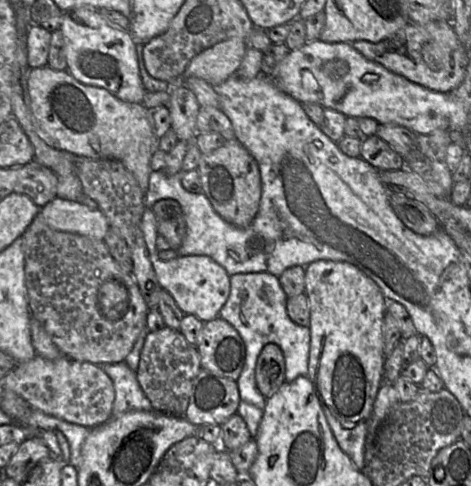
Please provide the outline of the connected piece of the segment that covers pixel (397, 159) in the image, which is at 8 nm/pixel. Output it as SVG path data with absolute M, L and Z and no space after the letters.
M377 135L362 138L360 157L370 165L384 170L401 170L405 159Z

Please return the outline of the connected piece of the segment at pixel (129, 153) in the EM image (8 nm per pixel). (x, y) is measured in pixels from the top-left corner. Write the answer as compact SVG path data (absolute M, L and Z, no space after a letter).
M49 66L30 69L27 84L33 116L50 145L77 156L118 160L134 175L140 188L146 193L152 172L150 161L158 149L159 141L154 133L152 111L142 103L122 101L104 88L82 84L67 70L54 70Z

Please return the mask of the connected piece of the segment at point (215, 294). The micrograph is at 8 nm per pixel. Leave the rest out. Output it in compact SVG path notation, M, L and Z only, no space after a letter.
M147 207L142 216L141 228L157 280L168 291L184 314L194 315L203 322L219 317L219 312L230 294L230 275L212 258L205 255L178 256L164 262L158 257L156 240L159 235L157 220L152 208Z

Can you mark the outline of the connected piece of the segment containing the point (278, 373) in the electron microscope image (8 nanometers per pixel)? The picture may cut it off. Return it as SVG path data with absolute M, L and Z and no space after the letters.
M266 344L255 365L255 380L259 392L268 399L285 383L285 360L281 348Z

